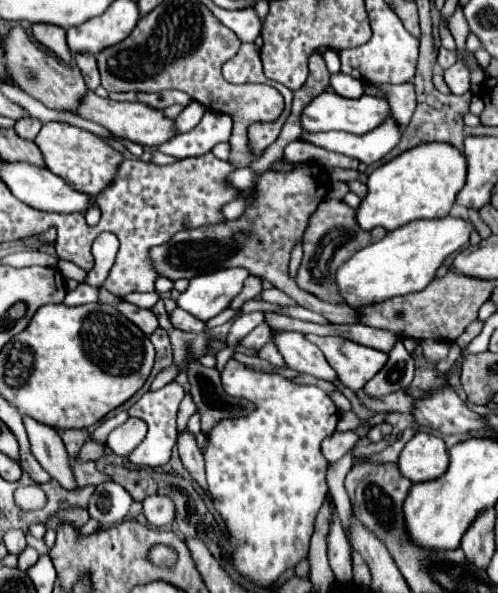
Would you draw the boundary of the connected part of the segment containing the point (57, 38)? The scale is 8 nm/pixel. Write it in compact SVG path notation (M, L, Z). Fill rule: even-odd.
M35 23L33 25L33 37L45 45L49 51L53 51L59 59L63 59L65 63L73 61L73 53L67 47L65 41L65 29L63 27L55 27L51 23Z

